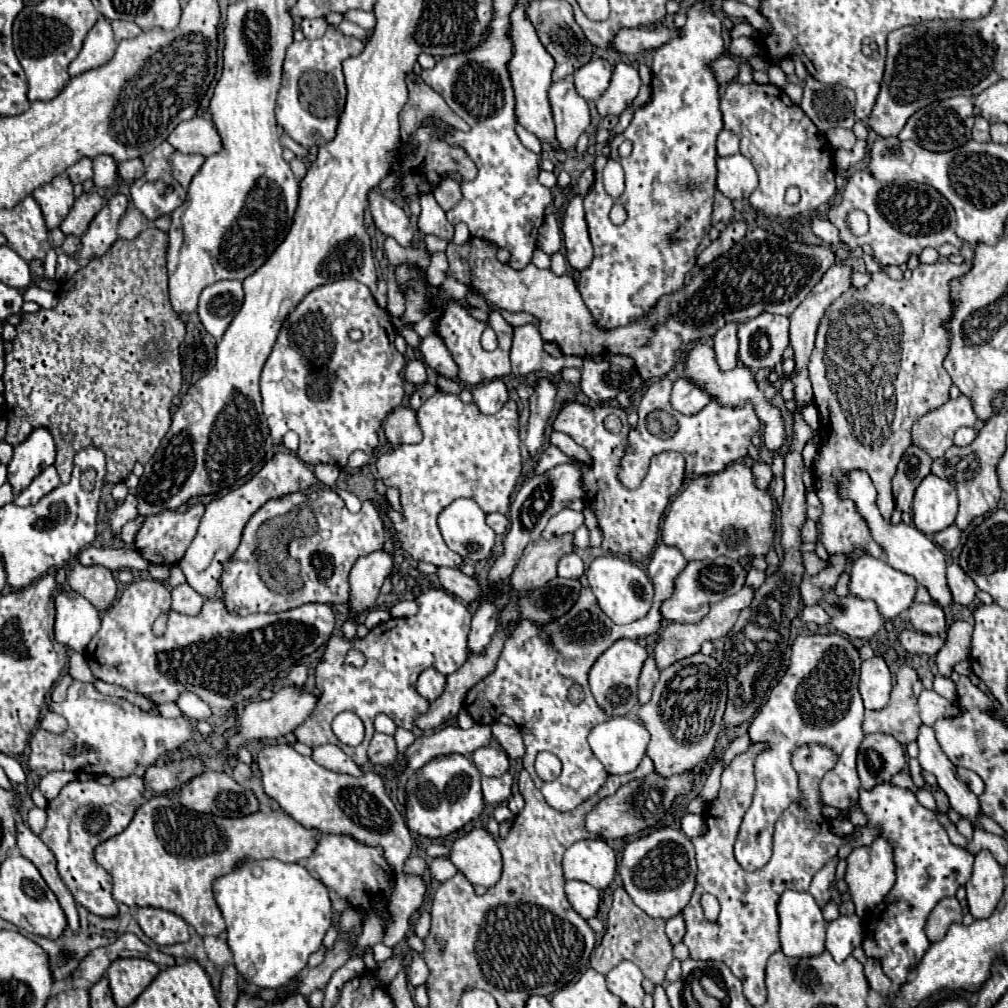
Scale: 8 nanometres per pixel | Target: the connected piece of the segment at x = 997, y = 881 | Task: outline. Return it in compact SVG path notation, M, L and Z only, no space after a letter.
M983 849L975 855L973 877L965 885L969 911L975 919L987 919L993 913L993 907L997 907L1005 887L1003 871L1005 869L997 865L989 851Z

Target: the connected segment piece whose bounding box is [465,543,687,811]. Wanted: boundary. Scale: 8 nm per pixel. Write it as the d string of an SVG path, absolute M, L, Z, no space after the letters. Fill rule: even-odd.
M659 543L651 555L649 563L649 579L655 585L655 605L653 611L645 619L639 619L629 625L615 625L597 605L595 595L589 587L583 587L577 603L559 619L539 627L535 621L525 619L517 631L505 641L503 653L497 661L493 673L489 673L483 681L479 681L465 697L465 709L473 717L475 723L491 725L501 715L509 715L525 741L525 757L523 765L529 771L533 783L541 789L547 803L557 811L571 811L591 795L595 795L607 779L605 767L597 761L591 747L587 745L589 731L607 721L609 717L595 705L595 699L587 685L587 673L597 657L609 649L619 639L637 639L653 635L661 629L661 613L659 605L673 593L673 579L685 569L687 561L677 547L669 547ZM577 683L585 691L585 699L579 705L571 705L567 699L569 687ZM541 751L551 751L563 763L561 775L547 783L539 779L533 769L535 757Z

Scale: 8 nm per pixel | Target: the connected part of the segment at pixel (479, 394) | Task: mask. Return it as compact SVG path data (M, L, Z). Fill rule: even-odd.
M501 379L479 383L473 389L473 399L481 413L497 413L507 401L507 387Z

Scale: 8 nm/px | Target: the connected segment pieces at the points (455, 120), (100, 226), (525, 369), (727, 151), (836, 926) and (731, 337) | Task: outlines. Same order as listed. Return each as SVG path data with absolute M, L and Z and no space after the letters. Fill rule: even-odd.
M409 73L407 75L407 89L409 89L409 101L405 103L405 107L399 113L403 141L419 127L419 123L423 123L425 119L429 119L433 115L443 119L447 125L451 125L459 131L469 129L469 125L459 115L455 115L445 105L441 95L437 95L437 91L433 91L433 87L425 85L425 81L421 77Z
M117 193L113 195L107 205L93 217L89 229L81 237L81 251L75 259L93 259L105 255L105 251L117 241L117 227L119 219L127 211L127 195Z
M535 325L515 327L511 345L511 373L515 377L525 377L535 371L555 375L565 367L581 367L581 359L549 359L541 347L543 339Z
M721 131L717 137L717 155L719 157L729 157L739 153L739 139L731 131Z
M857 915L839 917L827 925L825 947L837 963L843 963L851 955L851 951L861 945L863 935L865 935L865 929Z
M737 323L725 325L717 335L713 337L713 349L715 349L715 359L721 371L731 371L739 365L737 361Z

